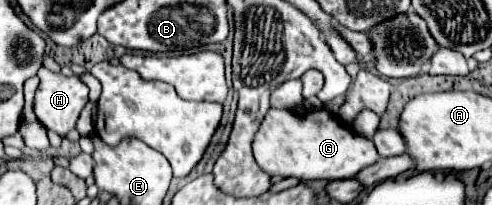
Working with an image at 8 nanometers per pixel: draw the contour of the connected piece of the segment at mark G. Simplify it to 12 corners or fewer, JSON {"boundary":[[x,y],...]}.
{"boundary":[[270,109],[262,171],[348,179],[380,159],[326,109]]}

